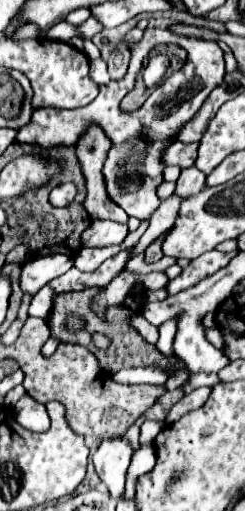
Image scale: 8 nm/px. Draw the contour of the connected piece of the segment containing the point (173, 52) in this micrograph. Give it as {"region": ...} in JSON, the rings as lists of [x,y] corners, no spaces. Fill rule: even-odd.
{"region":[[[159,44],[159,46],[155,46],[155,48],[151,50],[149,58],[155,56],[155,54],[165,54],[165,56],[169,58],[169,62],[171,62],[171,72],[179,70],[179,68],[185,64],[185,60],[187,60],[187,52],[185,52],[181,46],[177,46],[177,44]]]}

